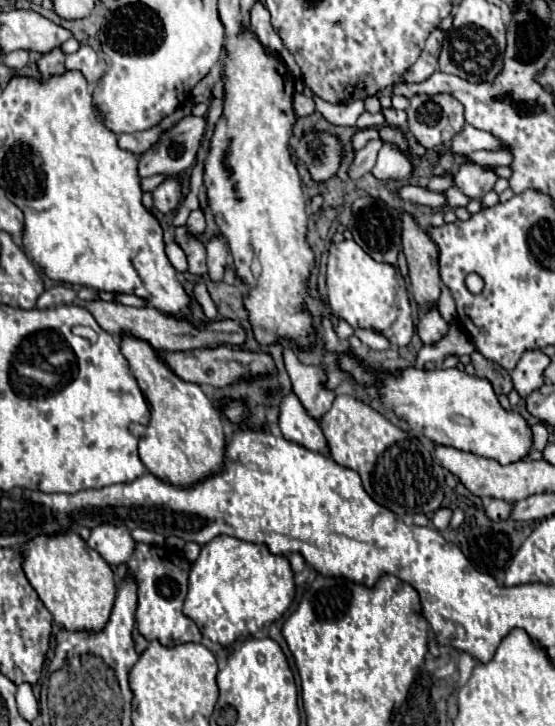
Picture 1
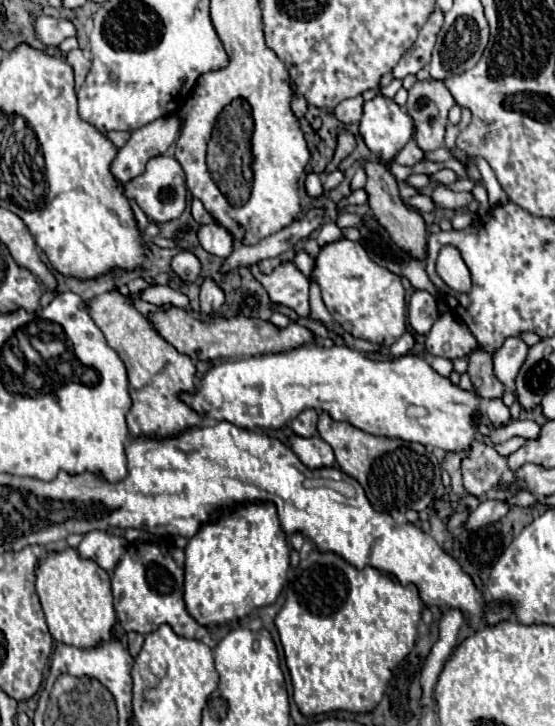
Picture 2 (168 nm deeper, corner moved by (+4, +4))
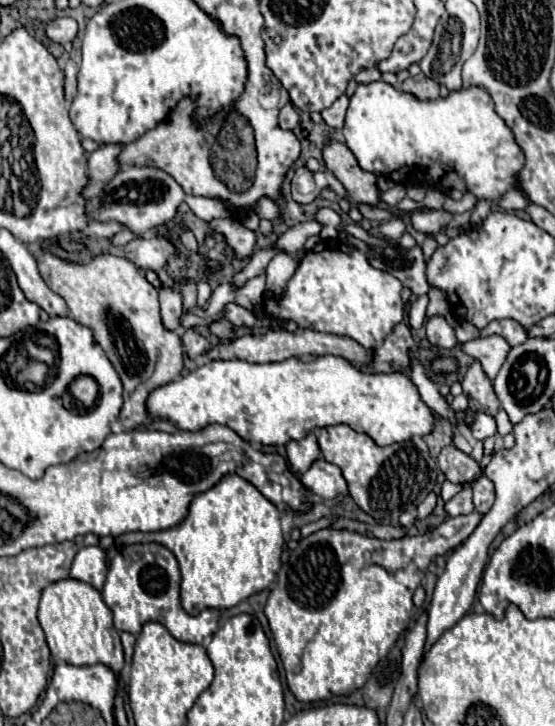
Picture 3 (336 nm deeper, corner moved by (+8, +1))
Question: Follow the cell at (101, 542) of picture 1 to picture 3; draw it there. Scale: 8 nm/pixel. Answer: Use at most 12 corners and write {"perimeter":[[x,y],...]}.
{"perimeter":[[81,546],[71,578],[101,590],[107,576],[107,550]]}

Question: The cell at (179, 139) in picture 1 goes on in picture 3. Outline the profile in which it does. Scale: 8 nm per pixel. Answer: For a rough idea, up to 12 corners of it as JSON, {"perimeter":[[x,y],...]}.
{"perimeter":[[121,144],[89,154],[85,198],[97,196],[119,172]]}

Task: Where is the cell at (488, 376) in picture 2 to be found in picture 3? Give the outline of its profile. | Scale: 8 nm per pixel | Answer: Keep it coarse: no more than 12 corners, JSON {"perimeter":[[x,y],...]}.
{"perimeter":[[475,360],[463,392],[469,408],[491,416],[499,410],[491,380]]}

